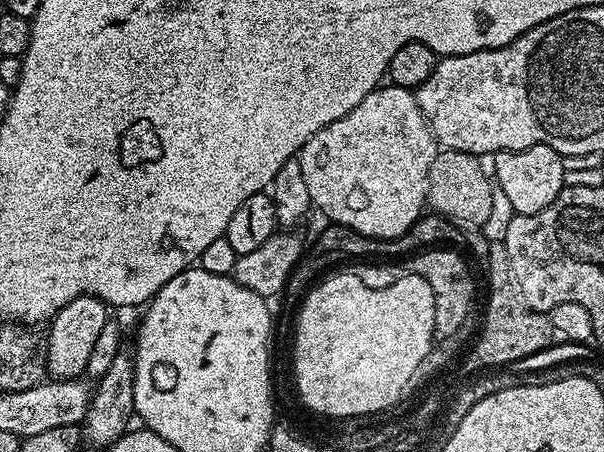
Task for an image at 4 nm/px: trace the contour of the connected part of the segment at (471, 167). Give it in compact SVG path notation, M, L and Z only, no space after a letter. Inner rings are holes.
M437 151L428 175L427 207L437 216L449 220L453 226L471 234L472 231L483 229L486 217L490 214L490 198L492 197L493 181L484 173L481 157L471 156L468 152Z

